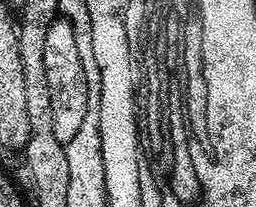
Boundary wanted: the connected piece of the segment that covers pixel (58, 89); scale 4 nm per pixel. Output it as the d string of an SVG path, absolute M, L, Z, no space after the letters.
M64 16L56 18L51 28L47 28L43 66L47 68L47 86L51 88L55 136L59 136L59 140L66 143L83 129L83 120L87 120L91 102L89 102L89 74L85 71L87 60L79 52L79 40L72 22Z

